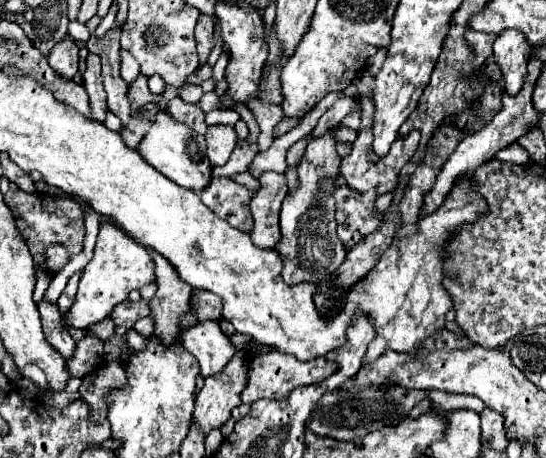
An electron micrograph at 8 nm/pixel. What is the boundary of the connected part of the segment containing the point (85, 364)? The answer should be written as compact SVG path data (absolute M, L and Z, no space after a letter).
M87 334L85 338L81 338L77 342L75 356L67 360L71 376L79 376L79 378L99 368L101 362L103 362L103 342L93 334Z

